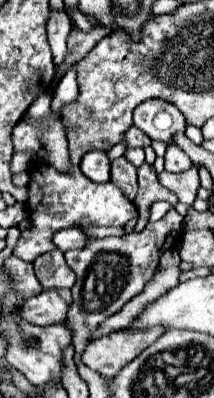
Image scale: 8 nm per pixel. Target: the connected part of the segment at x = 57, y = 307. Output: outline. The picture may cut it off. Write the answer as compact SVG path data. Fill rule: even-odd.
M51 289L43 291L41 295L35 295L23 305L23 317L31 321L33 325L51 325L51 323L63 323L67 319L69 303L61 299L61 295Z

